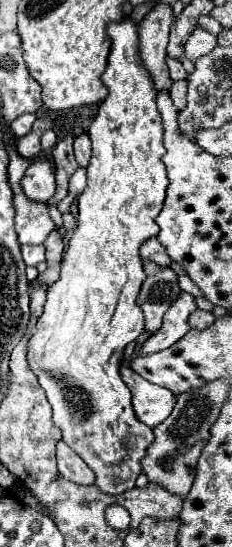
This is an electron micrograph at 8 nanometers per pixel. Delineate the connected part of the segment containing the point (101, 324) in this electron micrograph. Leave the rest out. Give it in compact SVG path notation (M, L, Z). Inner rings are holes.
M123 16L121 22L111 22L107 26L107 34L111 34L113 40L109 64L101 76L107 86L107 98L101 102L87 130L93 142L93 156L87 166L89 182L79 196L77 228L63 254L61 278L47 290L45 310L27 352L29 368L47 392L49 404L53 406L53 422L61 428L63 442L67 442L67 446L95 472L95 486L105 494L123 494L135 488L135 478L141 474L141 458L149 442L153 442L153 430L137 420L131 406L131 390L119 374L123 348L137 340L145 328L143 312L137 306L137 296L145 280L139 246L143 240L159 234L155 218L163 206L167 188L165 164L161 162L165 154L163 120L155 106L157 90L139 56L137 26L139 24L131 16Z

